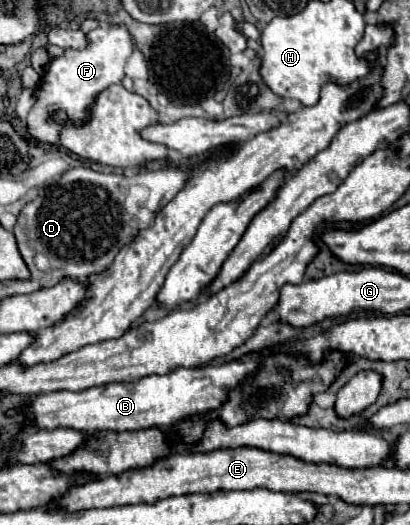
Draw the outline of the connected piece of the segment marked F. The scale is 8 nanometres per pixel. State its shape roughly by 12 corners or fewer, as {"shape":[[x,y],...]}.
{"shape":[[122,24],[52,58],[28,132],[58,144],[50,112],[82,124],[96,94],[122,82],[134,40]]}

